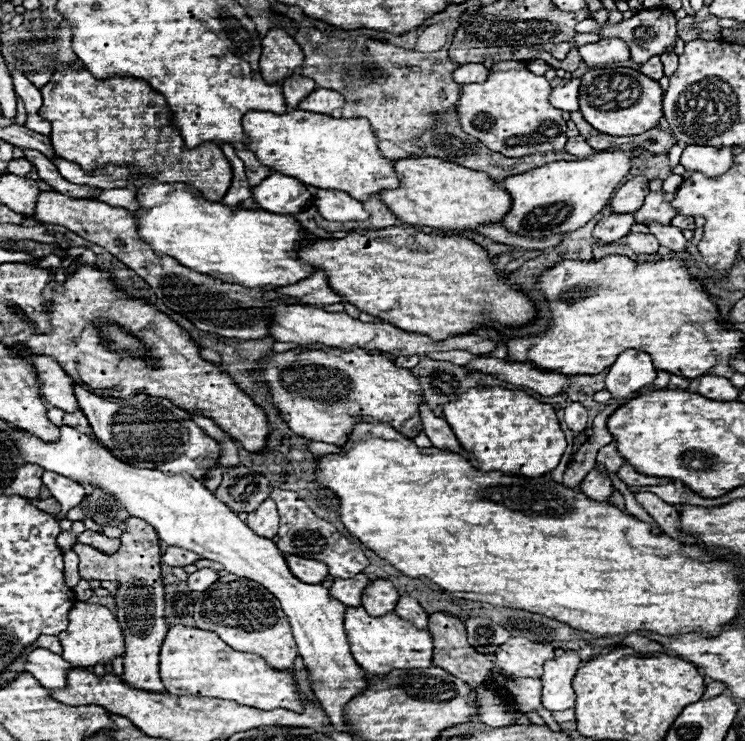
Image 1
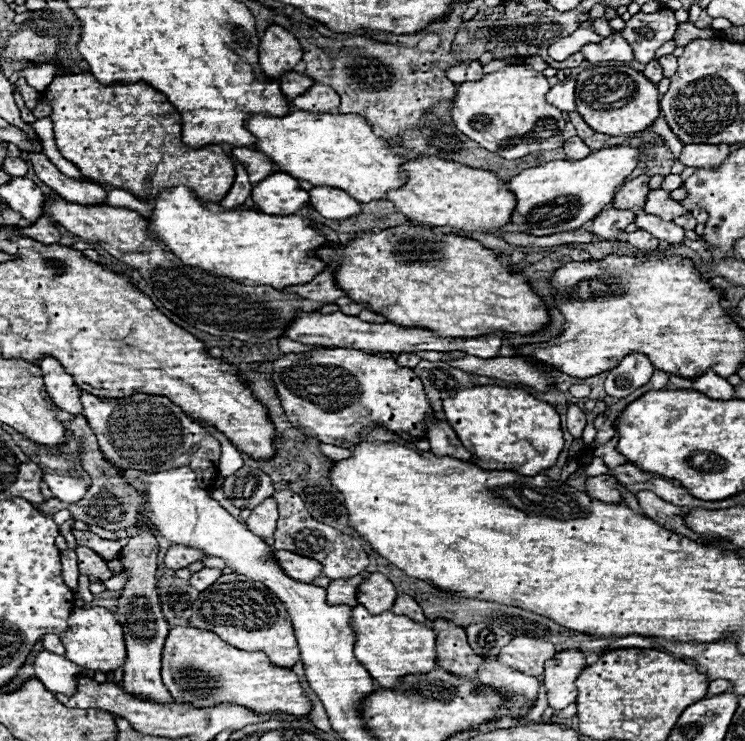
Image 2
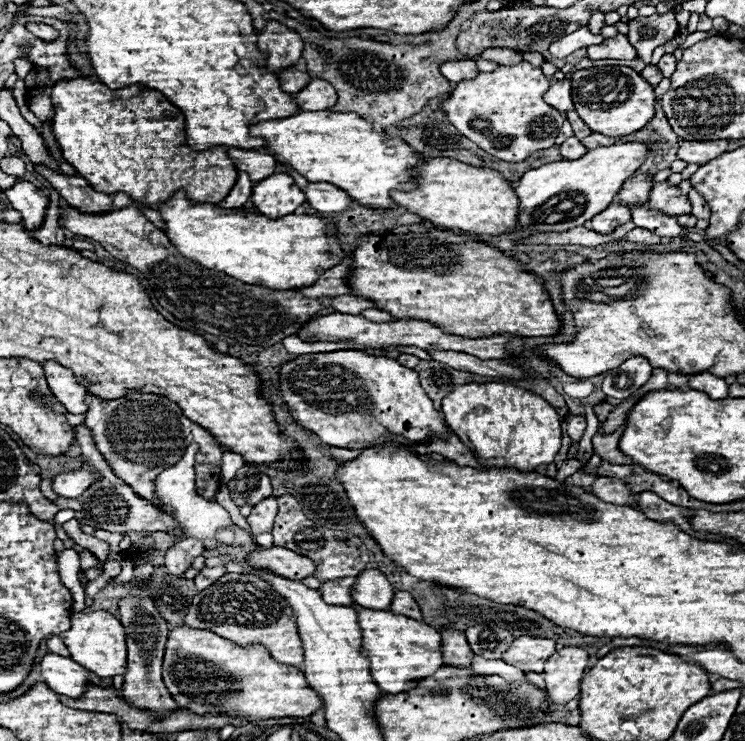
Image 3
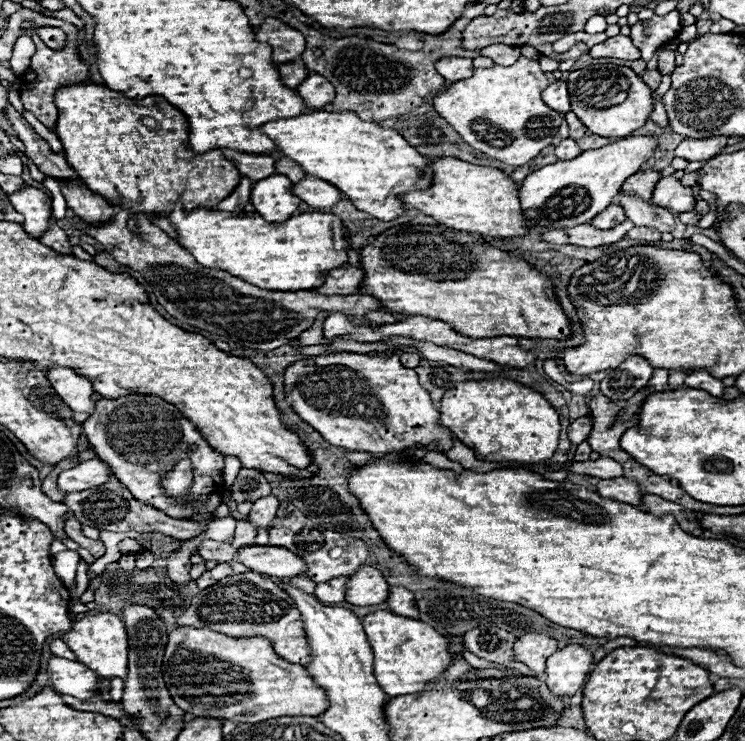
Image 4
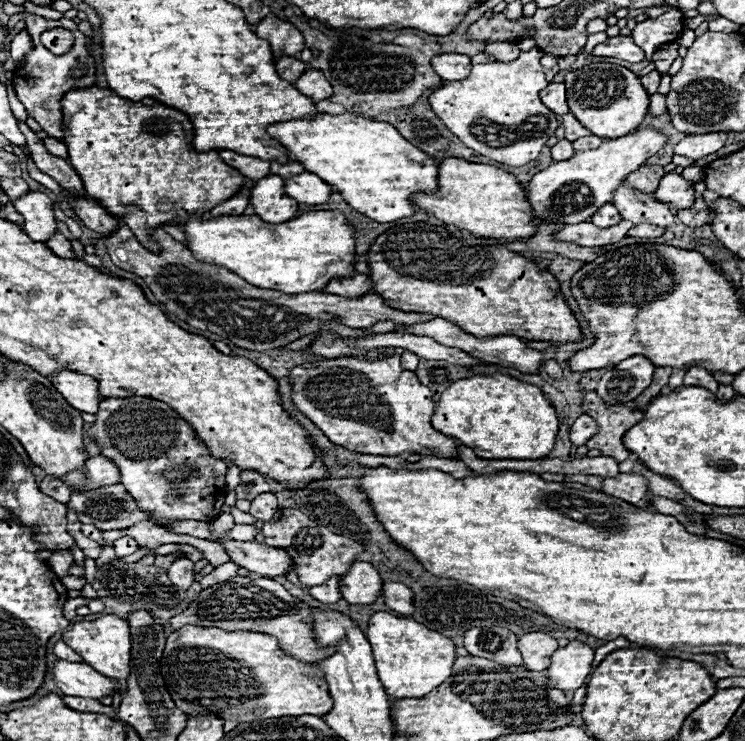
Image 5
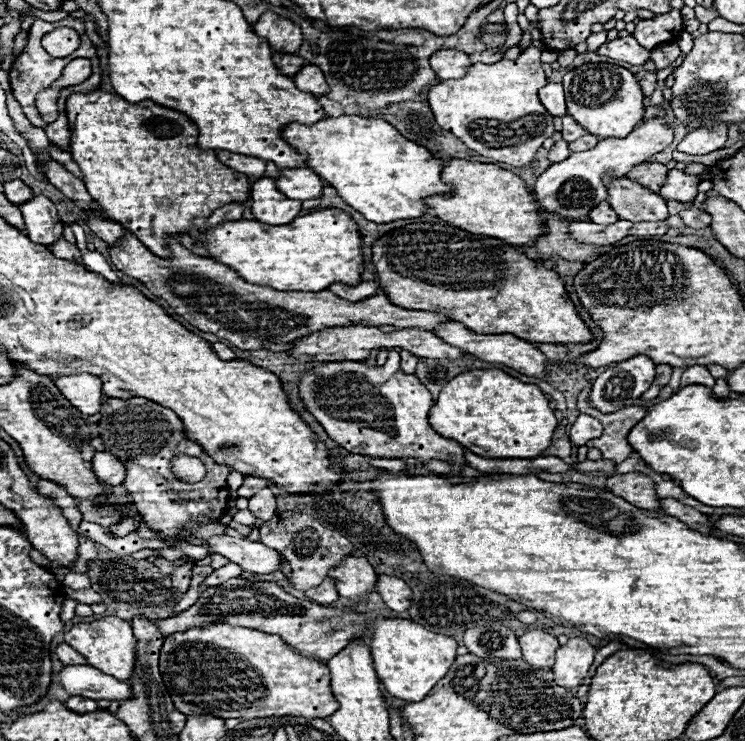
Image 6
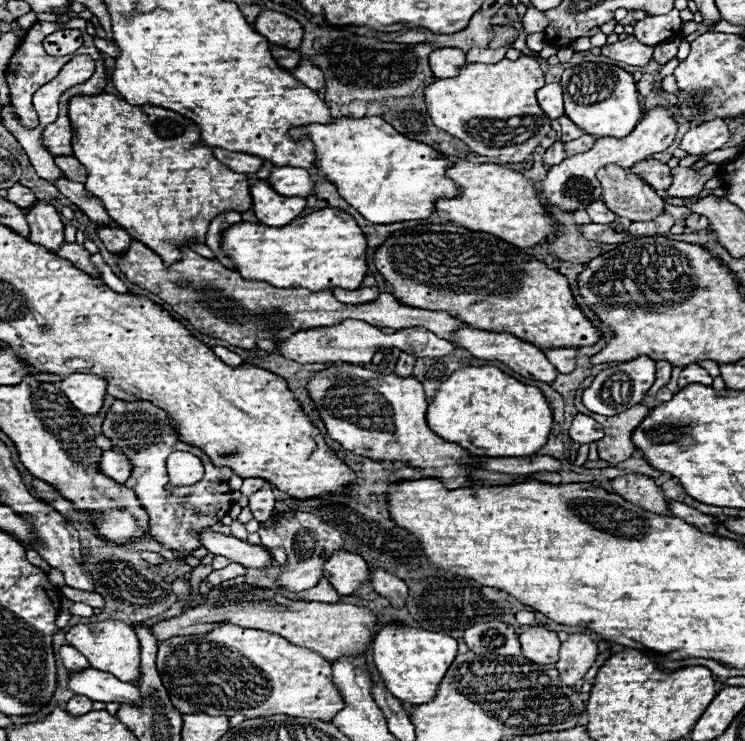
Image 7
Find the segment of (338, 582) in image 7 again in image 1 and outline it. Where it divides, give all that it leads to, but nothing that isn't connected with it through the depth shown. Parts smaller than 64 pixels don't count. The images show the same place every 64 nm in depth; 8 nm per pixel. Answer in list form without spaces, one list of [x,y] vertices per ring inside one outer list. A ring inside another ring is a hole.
[[[376,578],[374,582],[370,582],[370,586],[364,588],[362,606],[366,608],[366,612],[370,616],[382,616],[382,614],[388,614],[394,610],[398,598],[400,598],[400,594],[396,592],[396,588],[392,586],[390,580]]]

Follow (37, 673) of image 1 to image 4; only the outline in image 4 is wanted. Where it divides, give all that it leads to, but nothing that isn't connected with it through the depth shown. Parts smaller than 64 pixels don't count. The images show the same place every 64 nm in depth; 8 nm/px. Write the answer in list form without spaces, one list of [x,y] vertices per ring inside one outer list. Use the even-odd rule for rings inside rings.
[[[52,656],[48,662],[48,676],[58,694],[88,700],[100,692],[100,676],[74,660]]]

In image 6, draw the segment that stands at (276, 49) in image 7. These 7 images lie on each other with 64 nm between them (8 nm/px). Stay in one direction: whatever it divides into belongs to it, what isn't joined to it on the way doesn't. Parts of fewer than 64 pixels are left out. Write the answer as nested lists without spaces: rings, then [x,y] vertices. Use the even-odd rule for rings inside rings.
[[[274,52],[272,54],[274,64],[278,66],[278,70],[286,76],[294,76],[302,66],[304,66],[304,58],[296,56],[296,54],[288,54],[288,52]]]

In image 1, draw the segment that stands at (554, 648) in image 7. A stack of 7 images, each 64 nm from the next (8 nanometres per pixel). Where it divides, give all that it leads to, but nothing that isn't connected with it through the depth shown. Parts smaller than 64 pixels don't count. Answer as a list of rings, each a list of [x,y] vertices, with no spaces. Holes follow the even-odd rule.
[[[510,638],[504,646],[498,646],[494,658],[498,668],[514,676],[540,678],[544,662],[554,658],[554,648],[528,638]]]

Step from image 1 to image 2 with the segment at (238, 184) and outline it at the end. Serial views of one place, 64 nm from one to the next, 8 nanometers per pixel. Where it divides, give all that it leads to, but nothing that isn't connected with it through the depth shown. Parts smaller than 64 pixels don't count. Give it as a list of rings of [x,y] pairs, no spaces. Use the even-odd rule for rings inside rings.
[[[236,162],[236,180],[234,180],[234,186],[226,194],[226,198],[220,202],[220,206],[224,206],[224,208],[236,208],[236,206],[244,204],[244,200],[250,198],[250,190],[252,190],[252,184],[248,182],[248,174]]]

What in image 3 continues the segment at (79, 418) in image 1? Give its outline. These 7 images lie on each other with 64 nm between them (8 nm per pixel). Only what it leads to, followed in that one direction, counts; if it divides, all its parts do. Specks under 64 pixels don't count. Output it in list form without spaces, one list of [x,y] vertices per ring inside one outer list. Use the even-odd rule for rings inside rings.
[[[84,424],[76,426],[76,442],[82,448],[82,456],[86,458],[86,464],[92,464],[94,468],[100,470],[102,482],[96,482],[96,486],[90,486],[80,498],[58,498],[56,506],[60,506],[62,510],[64,508],[74,510],[76,520],[92,528],[100,528],[108,532],[148,532],[148,534],[166,532],[170,536],[174,534],[176,538],[184,538],[184,530],[180,530],[180,524],[172,516],[156,510],[156,506],[150,502],[144,502],[144,498],[136,498],[136,494],[132,494],[132,488],[124,486],[124,482],[120,482],[120,478],[114,476],[110,466],[104,462],[104,458],[96,450],[94,440]]]

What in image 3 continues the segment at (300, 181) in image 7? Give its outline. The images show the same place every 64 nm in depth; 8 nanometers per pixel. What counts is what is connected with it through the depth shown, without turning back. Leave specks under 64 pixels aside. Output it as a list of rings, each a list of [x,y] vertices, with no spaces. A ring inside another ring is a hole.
[[[310,182],[306,188],[300,190],[306,194],[306,202],[320,214],[342,212],[352,202],[352,198],[344,194],[344,190],[336,190],[336,186],[328,186],[328,182]]]

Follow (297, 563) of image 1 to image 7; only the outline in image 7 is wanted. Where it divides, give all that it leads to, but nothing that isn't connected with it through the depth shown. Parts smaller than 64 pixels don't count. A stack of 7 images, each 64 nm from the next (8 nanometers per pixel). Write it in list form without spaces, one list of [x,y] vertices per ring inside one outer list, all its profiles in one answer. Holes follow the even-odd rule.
[[[202,528],[198,532],[198,538],[200,538],[202,546],[208,552],[212,552],[214,556],[226,556],[232,562],[238,562],[246,568],[266,568],[272,562],[270,552],[264,550],[262,546],[254,546],[254,544],[242,542],[234,536],[212,532],[210,528]]]

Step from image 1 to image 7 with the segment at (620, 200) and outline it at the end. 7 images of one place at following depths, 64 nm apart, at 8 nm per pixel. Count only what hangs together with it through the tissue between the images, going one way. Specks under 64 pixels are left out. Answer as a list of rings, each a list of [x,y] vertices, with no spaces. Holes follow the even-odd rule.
[[[644,160],[632,166],[632,172],[638,174],[644,182],[648,182],[654,190],[666,190],[672,184],[670,168],[660,160]]]

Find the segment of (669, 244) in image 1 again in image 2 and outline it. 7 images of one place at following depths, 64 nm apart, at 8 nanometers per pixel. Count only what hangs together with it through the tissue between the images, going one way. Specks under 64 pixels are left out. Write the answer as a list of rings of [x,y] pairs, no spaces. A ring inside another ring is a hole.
[[[642,208],[640,210],[634,210],[636,214],[636,226],[650,232],[652,236],[656,236],[658,240],[666,240],[668,244],[682,244],[684,240],[684,228],[676,226],[674,222],[666,222],[654,214],[648,214],[644,212]]]

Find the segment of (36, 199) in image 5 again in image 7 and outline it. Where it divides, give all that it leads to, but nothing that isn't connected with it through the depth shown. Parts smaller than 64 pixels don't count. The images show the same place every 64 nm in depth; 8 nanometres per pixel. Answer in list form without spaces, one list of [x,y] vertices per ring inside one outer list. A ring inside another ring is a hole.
[[[36,202],[32,210],[26,212],[28,224],[30,224],[30,240],[34,244],[40,244],[48,248],[50,252],[58,252],[64,244],[64,224],[60,220],[60,214],[54,206],[46,202]]]

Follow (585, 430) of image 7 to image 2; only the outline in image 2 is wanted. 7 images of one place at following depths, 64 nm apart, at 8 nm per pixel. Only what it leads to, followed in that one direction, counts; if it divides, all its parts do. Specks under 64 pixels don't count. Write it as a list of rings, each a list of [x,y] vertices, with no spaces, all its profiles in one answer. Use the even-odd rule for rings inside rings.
[[[570,406],[566,416],[568,416],[568,422],[566,422],[568,432],[570,432],[574,438],[580,438],[580,436],[582,436],[582,430],[584,430],[584,426],[586,426],[586,414],[584,414],[578,406]]]

